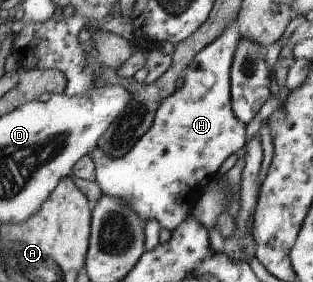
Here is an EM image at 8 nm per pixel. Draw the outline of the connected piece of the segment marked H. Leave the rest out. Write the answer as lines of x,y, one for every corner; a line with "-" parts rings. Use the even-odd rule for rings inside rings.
236,23
227,25
218,39
194,55
183,71
182,86
160,102
150,127
124,155
111,156
98,145
89,151
101,193
125,201
143,222
154,217
160,228
171,232
190,214
220,163
245,145
246,125
233,114
229,92
230,64
239,37

